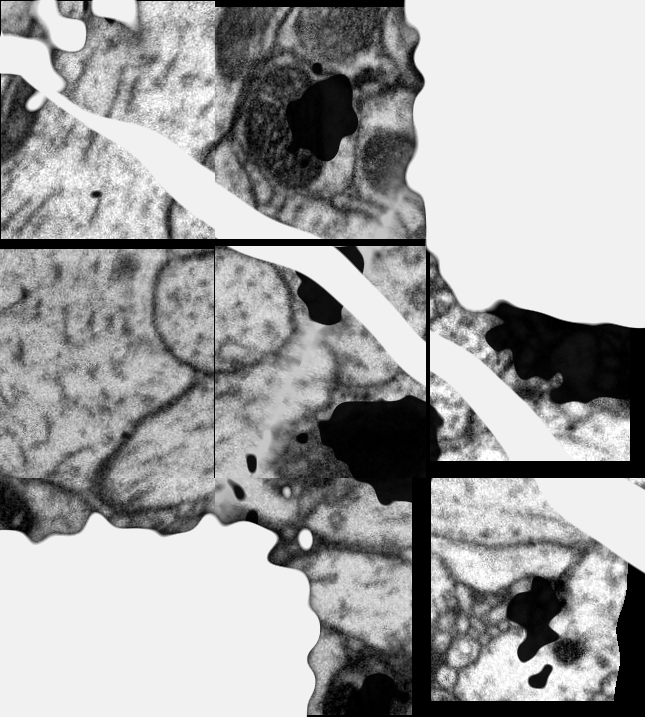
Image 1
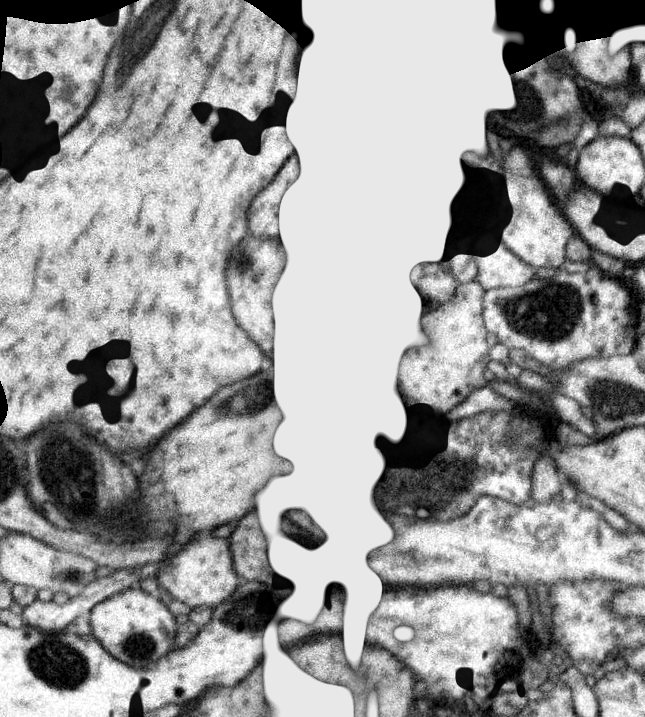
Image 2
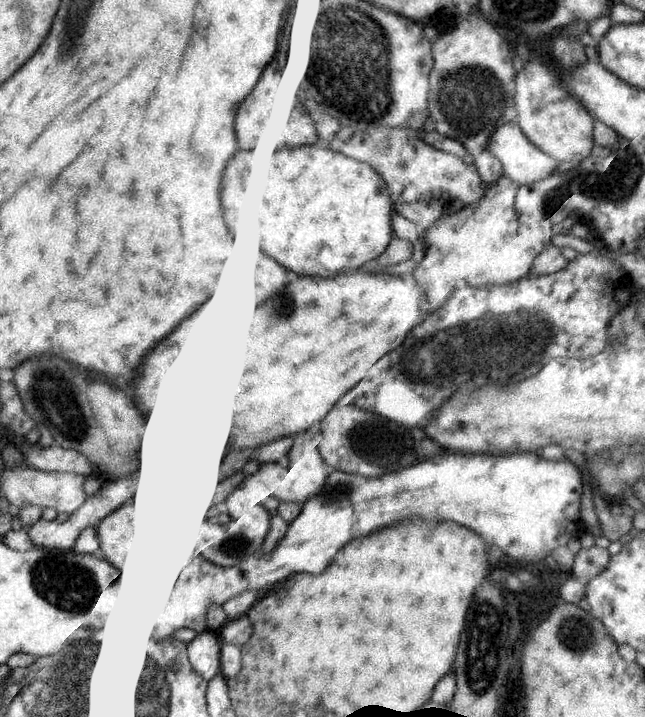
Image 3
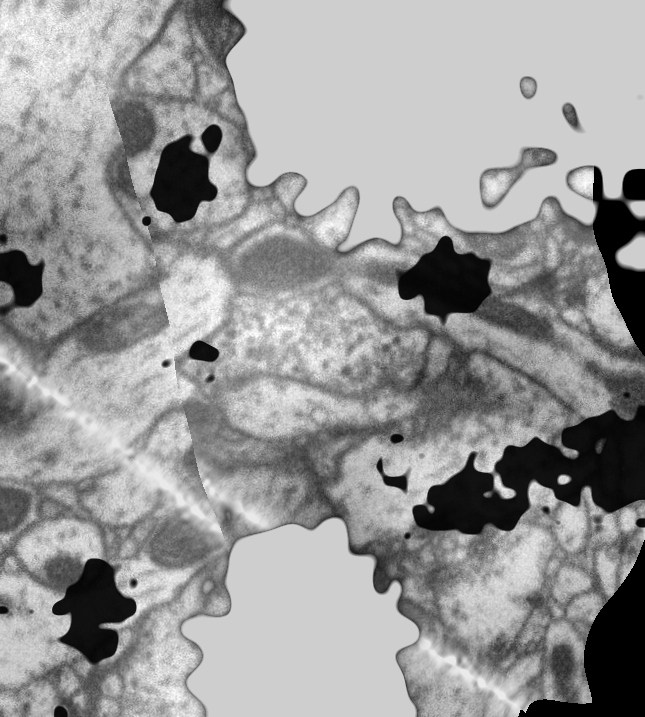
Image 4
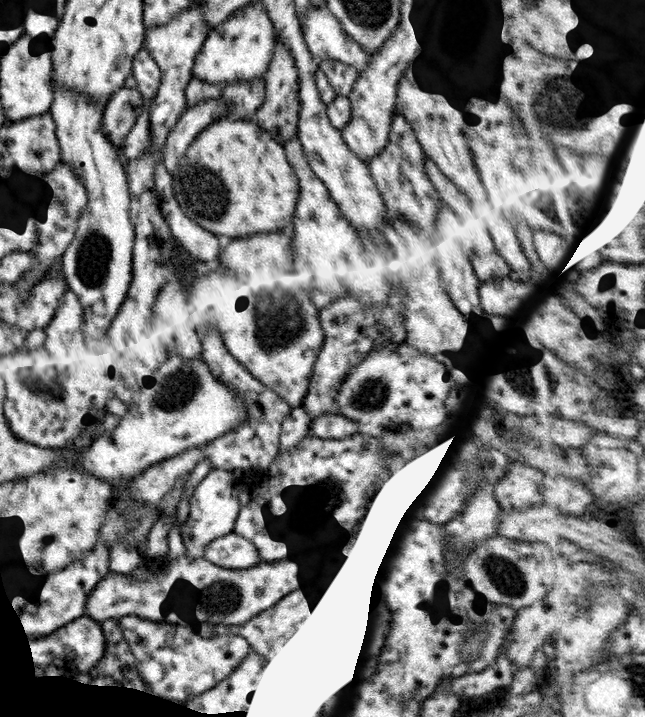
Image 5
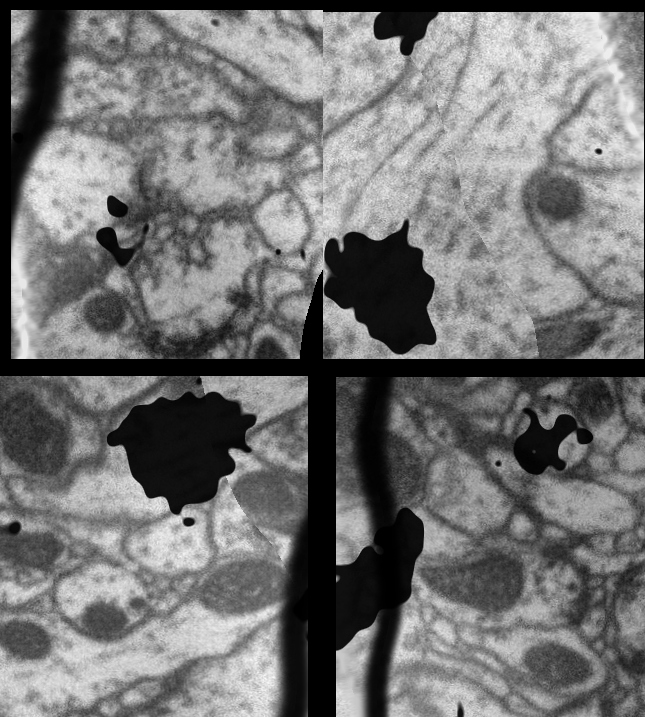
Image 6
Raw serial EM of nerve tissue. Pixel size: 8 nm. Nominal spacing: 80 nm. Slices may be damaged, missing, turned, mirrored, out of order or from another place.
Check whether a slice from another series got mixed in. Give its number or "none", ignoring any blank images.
5

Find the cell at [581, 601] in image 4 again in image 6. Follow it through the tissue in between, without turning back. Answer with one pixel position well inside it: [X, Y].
[299, 308]

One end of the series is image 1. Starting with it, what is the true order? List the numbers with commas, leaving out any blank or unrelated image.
1, 3, 2, 6, 4

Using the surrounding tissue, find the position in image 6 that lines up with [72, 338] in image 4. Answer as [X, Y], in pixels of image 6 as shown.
[138, 396]

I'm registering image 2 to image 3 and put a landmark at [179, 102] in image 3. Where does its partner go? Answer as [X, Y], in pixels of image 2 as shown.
[199, 190]

